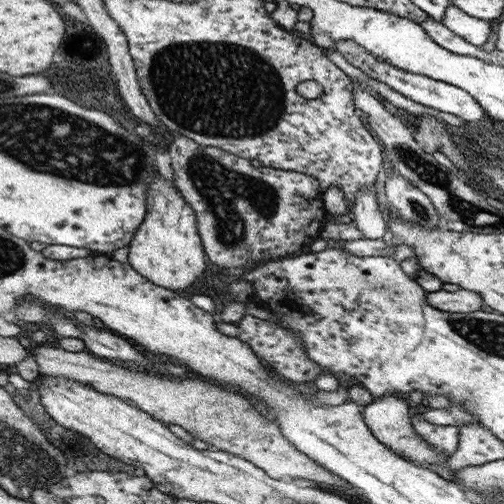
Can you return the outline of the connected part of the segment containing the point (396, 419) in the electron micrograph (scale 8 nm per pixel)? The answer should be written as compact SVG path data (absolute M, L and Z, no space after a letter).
M402 394L387 395L384 399L373 401L369 405L366 405L363 410L363 418L368 428L370 428L374 436L382 444L386 445L390 450L394 450L396 454L401 452L408 459L414 461L415 464L418 464L419 467L423 464L438 464L439 466L443 466L445 460L450 457L444 456L444 454L438 454L430 444L427 444L426 440L422 440L414 432L408 414L408 404L402 397Z

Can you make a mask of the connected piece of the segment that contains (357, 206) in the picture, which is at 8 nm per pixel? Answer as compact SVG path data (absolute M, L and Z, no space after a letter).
M360 188L350 213L354 225L362 232L364 239L378 240L386 234L384 218L380 213L375 192L370 188Z

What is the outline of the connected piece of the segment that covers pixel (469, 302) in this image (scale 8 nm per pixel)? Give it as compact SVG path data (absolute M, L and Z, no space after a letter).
M444 289L426 293L426 300L432 308L444 310L444 312L469 313L482 311L484 300L466 289L459 289L455 292L447 292Z

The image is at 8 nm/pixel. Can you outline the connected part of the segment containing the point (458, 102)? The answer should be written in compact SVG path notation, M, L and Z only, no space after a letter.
M337 40L334 49L337 49L351 65L360 68L371 78L385 82L388 86L400 92L400 94L411 98L414 102L418 102L418 104L458 116L466 122L477 122L477 124L480 124L480 121L486 118L484 108L478 104L478 101L469 92L466 92L462 88L438 80L432 80L428 76L404 72L400 68L389 66L383 61L378 61L374 55L367 54L364 48L358 47L358 44L355 44L353 40Z

